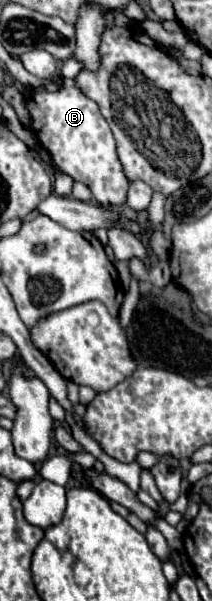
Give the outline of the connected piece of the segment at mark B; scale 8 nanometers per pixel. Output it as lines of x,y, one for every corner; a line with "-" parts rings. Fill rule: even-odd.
59,75
53,79
53,83
57,91
49,91
45,87
21,89
31,115
31,131
63,173
85,183
101,205
121,207
127,201
129,179
117,157
111,127
99,113
95,101
89,99
73,79

